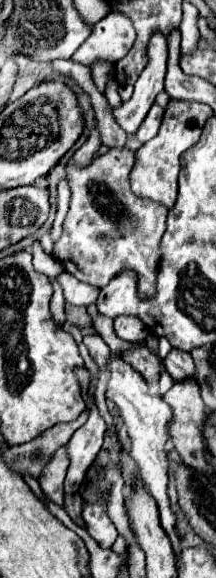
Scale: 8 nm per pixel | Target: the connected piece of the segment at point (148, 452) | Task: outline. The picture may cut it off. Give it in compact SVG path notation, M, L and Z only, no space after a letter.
M111 359L109 361L109 387L107 387L107 399L115 401L121 413L121 419L129 431L131 437L131 457L135 459L137 467L139 467L139 477L145 483L149 495L155 499L157 509L159 509L159 517L161 517L161 527L165 529L165 533L171 539L173 551L175 555L181 553L181 539L175 531L175 513L171 511L171 503L169 503L169 495L167 495L167 481L169 481L169 461L167 461L167 443L171 441L169 435L169 423L171 423L171 407L163 401L161 395L151 393L149 385L145 383L145 379L131 367L127 365L123 359Z

